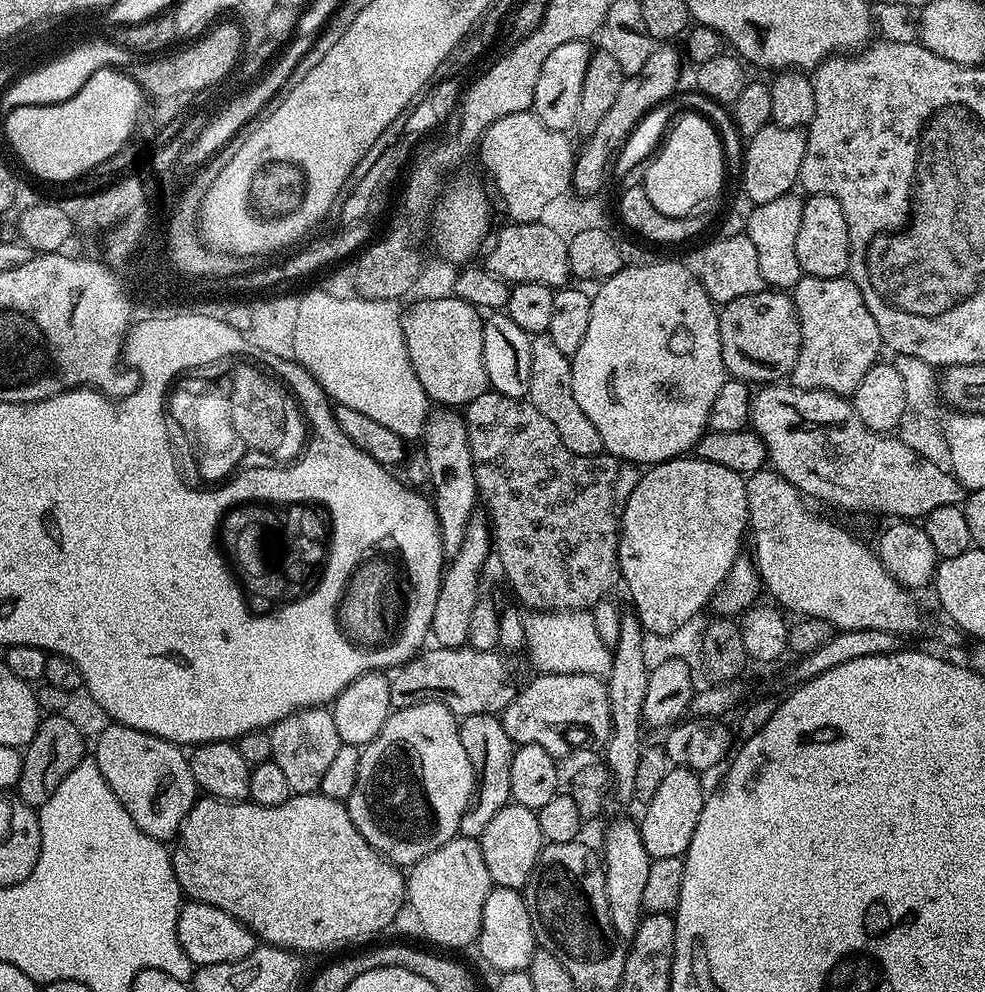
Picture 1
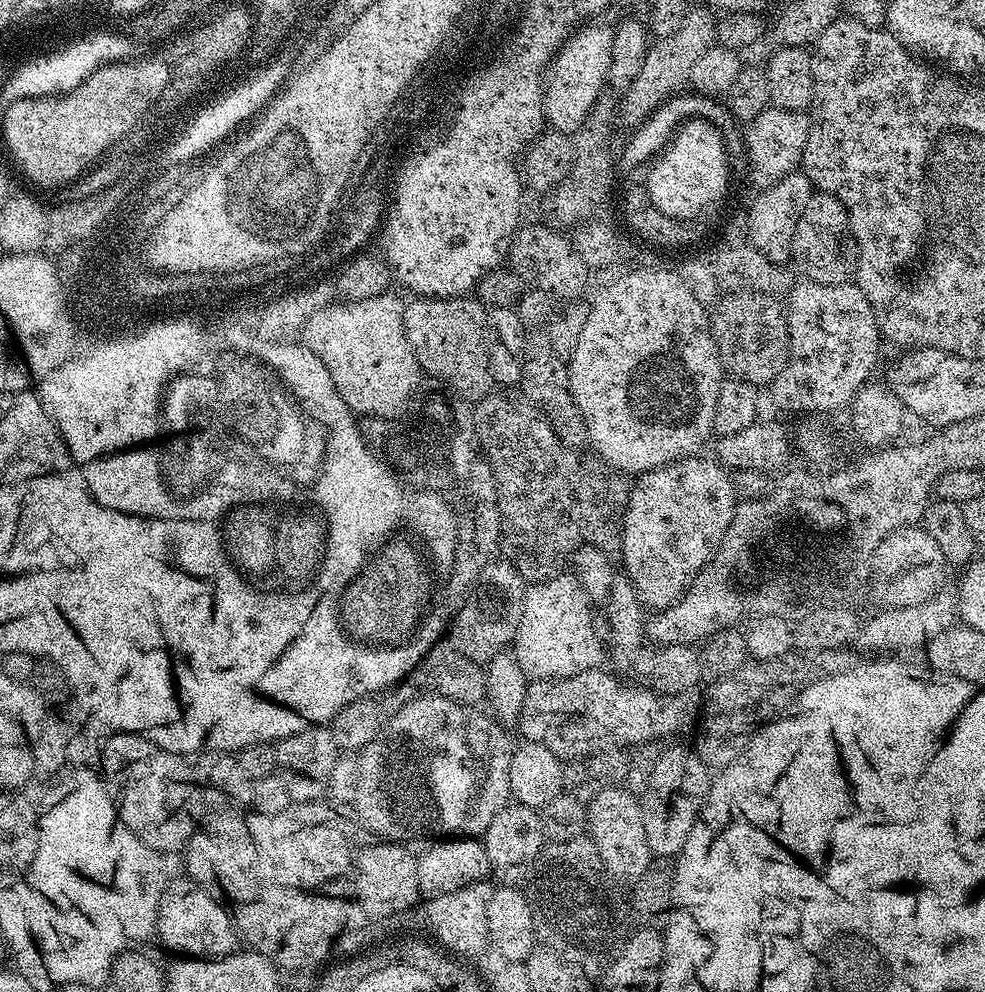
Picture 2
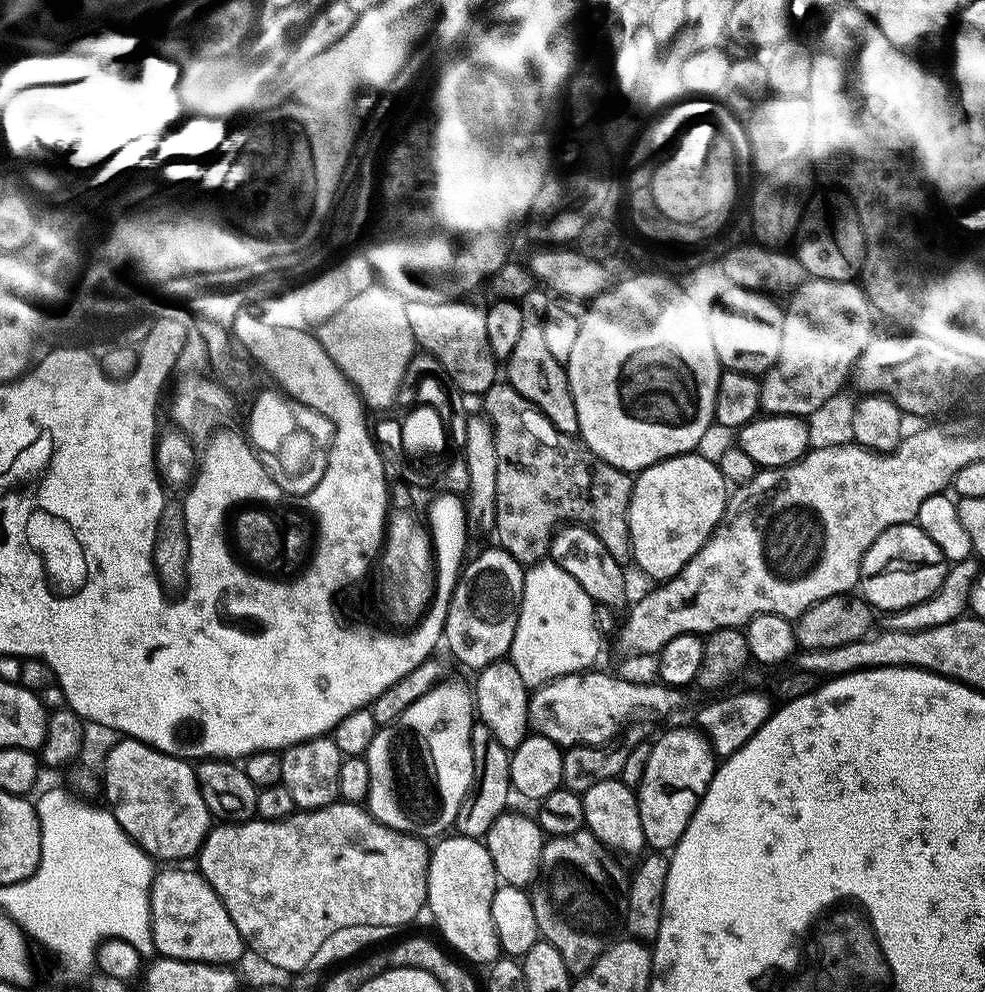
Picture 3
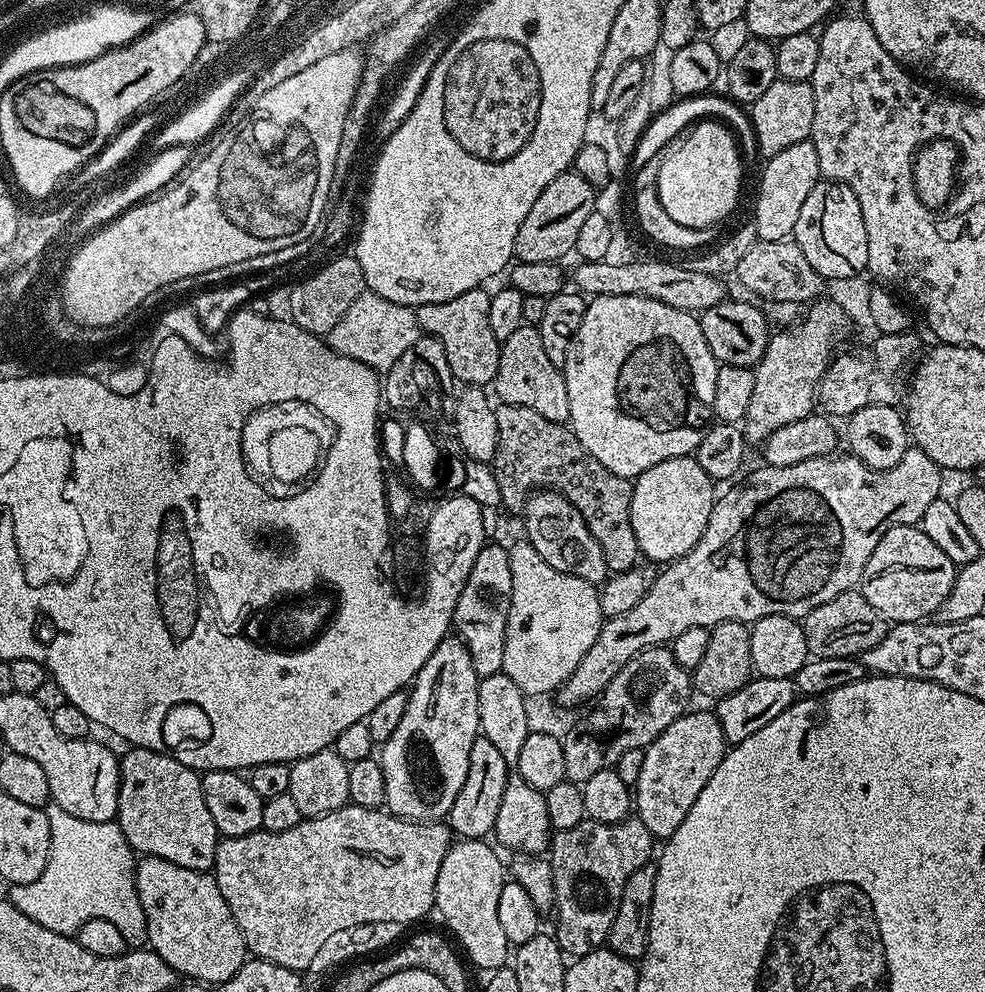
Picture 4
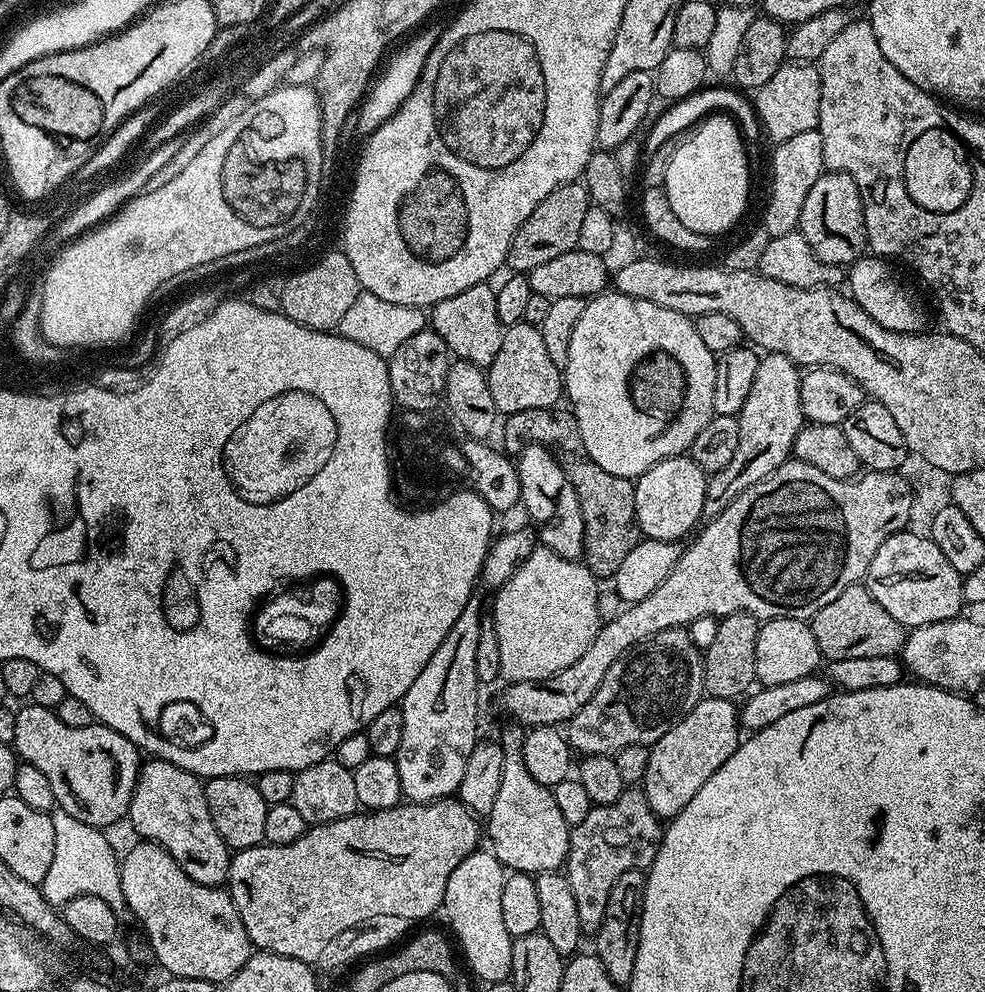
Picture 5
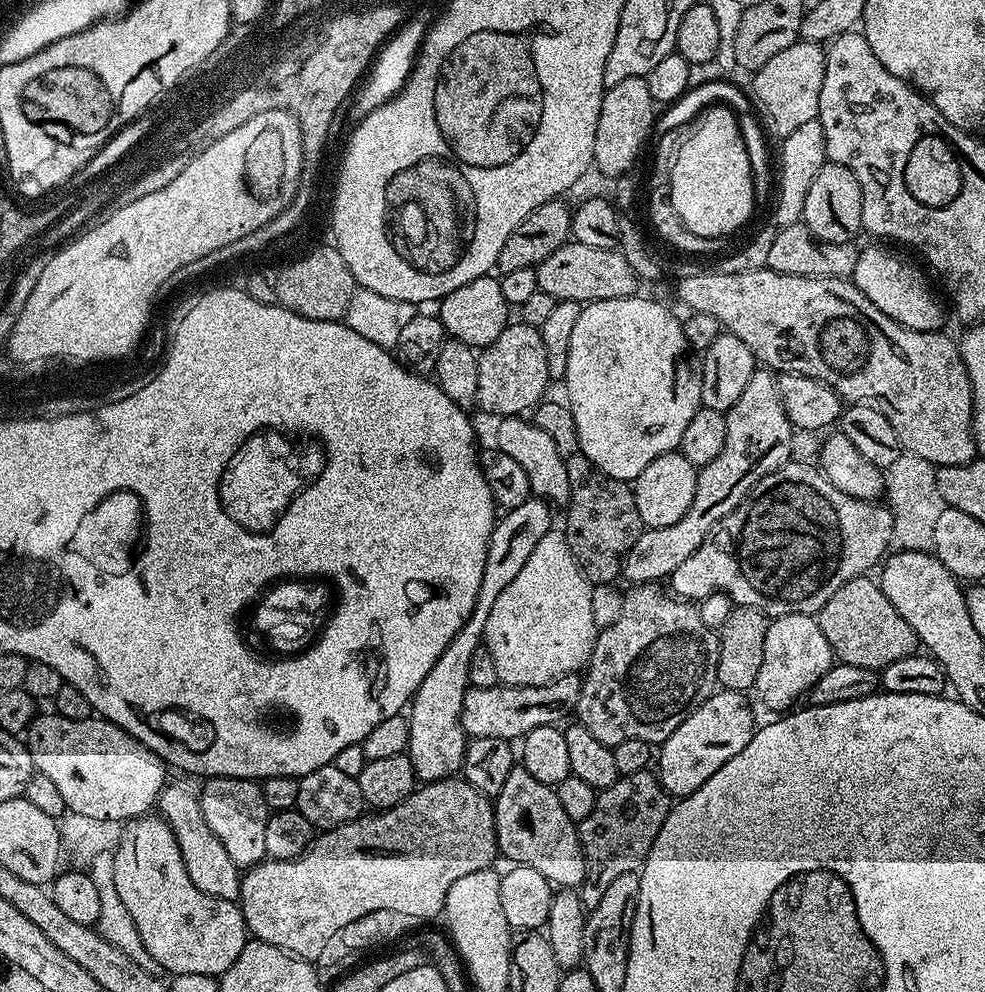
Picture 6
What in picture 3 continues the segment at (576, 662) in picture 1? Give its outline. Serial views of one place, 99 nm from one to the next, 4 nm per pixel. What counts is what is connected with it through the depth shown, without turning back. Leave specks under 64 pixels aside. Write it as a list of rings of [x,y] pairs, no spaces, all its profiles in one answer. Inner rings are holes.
[[[552,559],[537,560],[524,569],[522,602],[510,659],[529,690],[541,688],[559,676],[591,669],[600,656],[602,634],[594,622],[596,604]]]

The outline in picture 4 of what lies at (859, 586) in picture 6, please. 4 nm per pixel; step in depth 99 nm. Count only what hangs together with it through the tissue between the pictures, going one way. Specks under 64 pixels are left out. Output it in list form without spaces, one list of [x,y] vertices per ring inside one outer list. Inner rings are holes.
[[[859,590],[843,592],[838,598],[830,598],[830,602],[822,602],[822,606],[814,606],[810,614],[803,616],[802,623],[809,653],[818,659],[859,658],[870,646],[878,646],[889,630],[884,617],[866,602]]]

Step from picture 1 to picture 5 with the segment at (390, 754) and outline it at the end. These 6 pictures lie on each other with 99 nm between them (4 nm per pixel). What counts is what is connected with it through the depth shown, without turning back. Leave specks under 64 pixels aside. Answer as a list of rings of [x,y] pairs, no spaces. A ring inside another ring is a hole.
[[[473,594],[466,602],[462,614],[458,614],[458,622],[450,626],[450,634],[442,638],[442,646],[434,650],[430,662],[414,678],[414,686],[406,690],[402,701],[402,746],[398,746],[395,754],[398,766],[398,778],[402,781],[403,799],[414,804],[428,804],[431,800],[446,800],[455,797],[460,790],[462,774],[466,774],[466,758],[470,758],[470,750],[474,750],[478,739],[476,733],[476,699],[480,696],[482,685],[474,670],[474,657],[478,651],[478,638],[482,621],[480,611],[486,608],[486,600],[480,594]]]

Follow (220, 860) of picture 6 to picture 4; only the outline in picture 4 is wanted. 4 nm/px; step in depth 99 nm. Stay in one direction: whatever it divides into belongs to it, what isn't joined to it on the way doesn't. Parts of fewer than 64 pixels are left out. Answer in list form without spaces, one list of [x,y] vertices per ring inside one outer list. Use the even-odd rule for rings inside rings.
[[[135,746],[127,750],[128,753],[120,756],[120,793],[116,820],[133,853],[141,857],[157,856],[166,862],[174,862],[174,866],[195,872],[215,869],[218,833],[214,818],[210,818],[210,810],[206,810],[206,798],[202,794],[200,776],[196,769],[186,767],[167,752]]]

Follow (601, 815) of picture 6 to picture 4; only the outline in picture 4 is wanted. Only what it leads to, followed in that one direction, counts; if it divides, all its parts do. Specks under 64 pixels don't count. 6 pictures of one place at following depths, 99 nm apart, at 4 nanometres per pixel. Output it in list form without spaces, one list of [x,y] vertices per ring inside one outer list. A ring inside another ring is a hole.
[[[586,818],[571,830],[556,832],[551,837],[550,863],[554,874],[554,898],[556,899],[554,935],[558,946],[565,954],[572,958],[585,956],[590,954],[590,950],[607,945],[610,926],[614,926],[614,918],[618,914],[626,878],[630,878],[634,870],[638,870],[653,859],[652,844],[654,844],[654,838],[650,830],[642,826],[639,818],[619,820],[617,824],[607,824]]]

